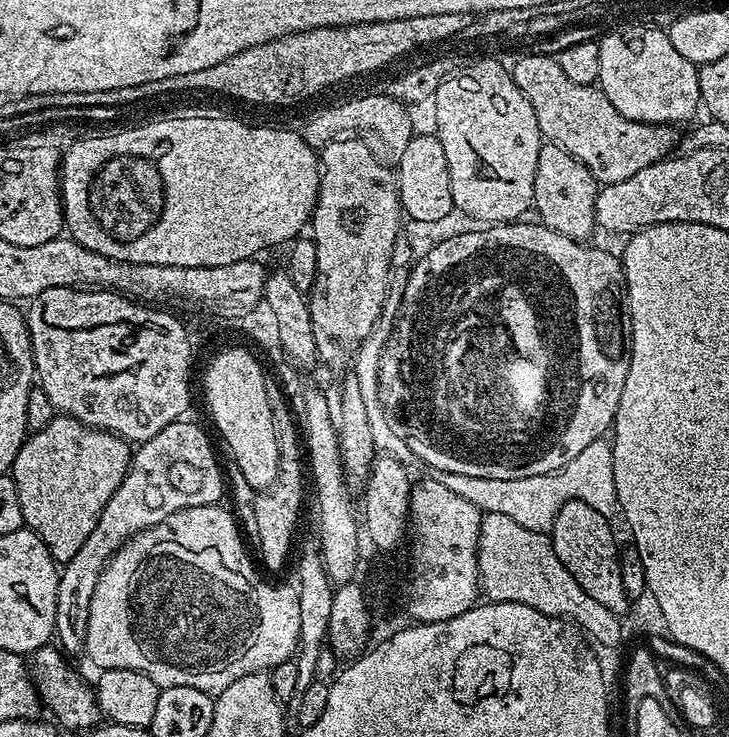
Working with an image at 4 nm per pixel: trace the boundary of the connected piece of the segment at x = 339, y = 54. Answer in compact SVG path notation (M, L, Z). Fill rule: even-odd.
M465 13L419 15L415 18L392 19L378 23L346 24L342 27L314 28L306 32L295 32L267 40L258 46L248 47L218 64L193 74L174 75L158 82L146 82L140 86L119 87L108 91L64 91L50 94L30 95L20 101L21 111L46 109L48 107L104 107L123 108L126 104L144 98L163 97L168 88L184 86L210 86L246 98L276 102L281 108L288 108L306 100L324 88L348 77L374 72L394 60L426 44L434 44L453 36L457 37L467 26L469 17Z

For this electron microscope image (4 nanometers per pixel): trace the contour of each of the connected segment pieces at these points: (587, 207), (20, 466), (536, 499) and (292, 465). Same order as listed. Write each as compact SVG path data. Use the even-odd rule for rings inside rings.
M551 142L541 143L538 150L538 166L534 174L534 194L532 203L534 212L537 212L539 223L545 224L550 230L558 230L558 234L566 234L566 238L584 242L589 239L592 231L597 231L596 222L596 199L600 193L601 185L594 178L594 174L578 158L569 154L561 144Z
M63 414L53 415L42 430L25 439L10 475L18 486L18 502L22 502L26 527L46 542L56 561L67 562L78 554L82 542L90 538L90 530L94 530L106 502L110 502L114 490L126 478L133 459L134 448L129 441Z
M607 439L595 440L578 454L578 458L570 458L565 468L551 472L545 476L534 478L470 478L466 474L450 474L437 468L431 469L431 479L442 482L442 486L454 490L461 498L474 502L481 513L506 514L506 518L514 518L526 530L548 532L554 518L562 506L571 500L586 502L586 506L594 506L598 514L611 517L617 511L616 491L614 490L614 454L611 443Z
M272 378L266 379L266 398L270 402L272 411L272 421L274 422L274 434L276 435L276 445L280 455L280 473L276 475L275 484L264 491L261 491L254 502L254 513L256 525L258 525L258 551L260 551L259 563L269 568L272 572L280 572L284 568L284 563L288 560L288 551L292 548L292 539L296 536L296 523L300 520L300 503L304 500L304 476L306 480L306 468L302 463L302 436L298 431L298 424L292 421L292 412L288 409L288 400L284 397L284 392L275 384Z

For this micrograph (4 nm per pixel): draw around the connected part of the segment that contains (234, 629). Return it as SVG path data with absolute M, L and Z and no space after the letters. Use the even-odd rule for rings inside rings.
M211 504L210 506L194 506L193 508L187 508L181 512L170 514L170 518L166 518L162 523L150 526L145 532L137 532L127 544L123 544L122 547L112 555L112 559L109 560L106 567L104 567L104 573L98 578L98 586L94 586L94 598L90 598L90 618L88 619L86 634L84 635L84 652L86 656L89 656L89 658L97 664L97 669L125 668L126 670L138 670L139 672L145 672L153 682L160 685L161 689L173 688L174 686L194 686L194 690L202 690L209 694L219 694L222 690L226 690L226 686L230 686L230 682L238 682L238 678L242 678L246 674L277 668L282 662L286 662L295 657L297 644L299 642L299 598L297 596L297 589L292 586L287 588L284 584L267 584L267 582L256 573L257 565L254 563L254 560L254 565L252 565L252 560L248 557L247 550L244 549L244 546L246 547L246 540L242 535L240 525L237 524L233 513L229 511L227 507L225 508L226 509L220 504Z

